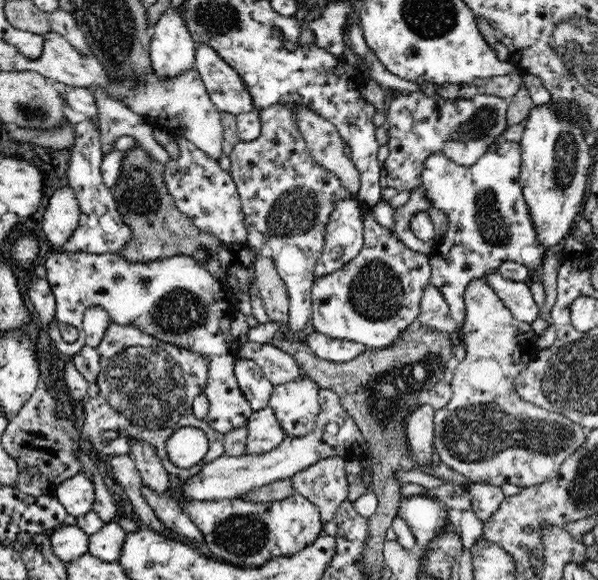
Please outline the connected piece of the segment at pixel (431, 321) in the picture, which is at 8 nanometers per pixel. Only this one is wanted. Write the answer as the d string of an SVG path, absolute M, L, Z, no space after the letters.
M431 283L426 286L420 300L420 314L416 323L437 331L452 333L456 329L456 321L451 315L449 304L443 294Z

